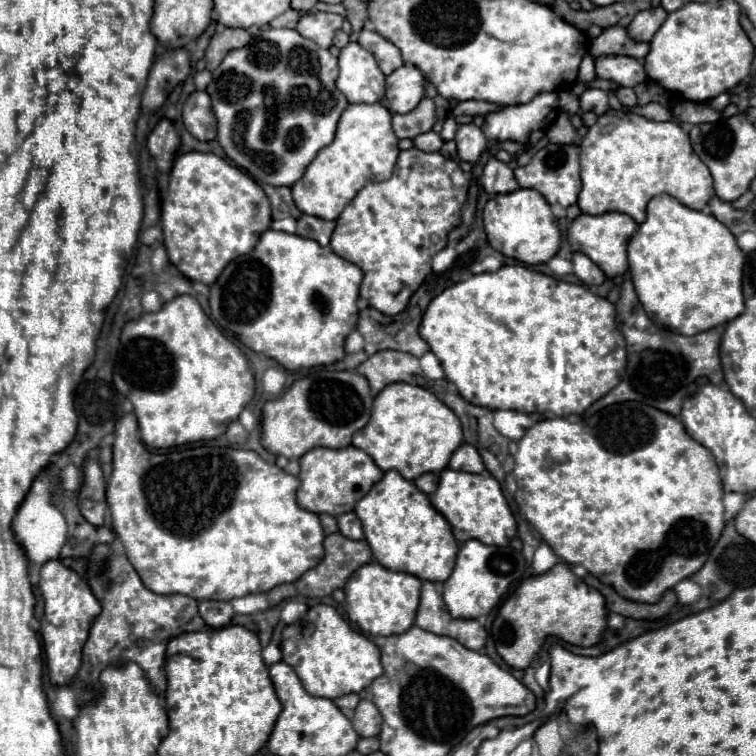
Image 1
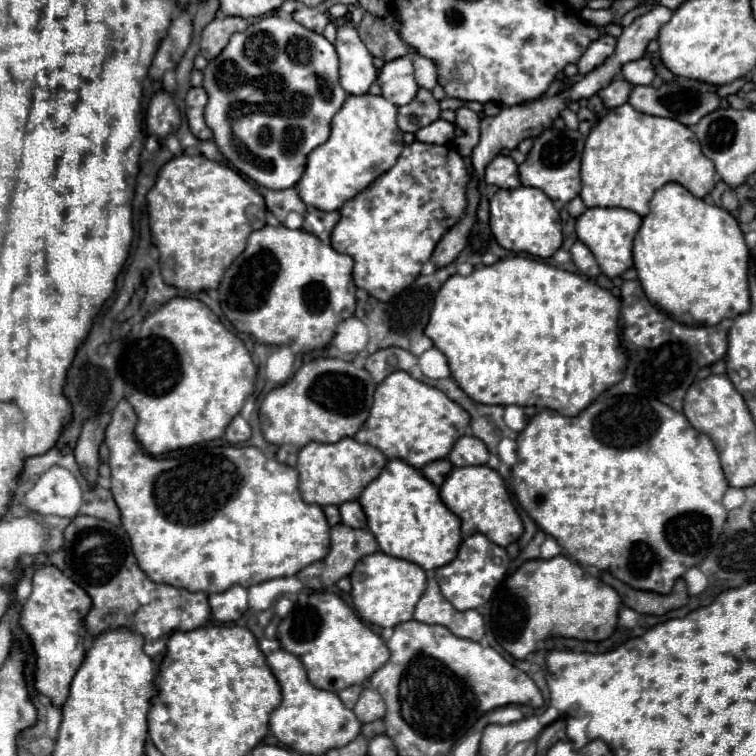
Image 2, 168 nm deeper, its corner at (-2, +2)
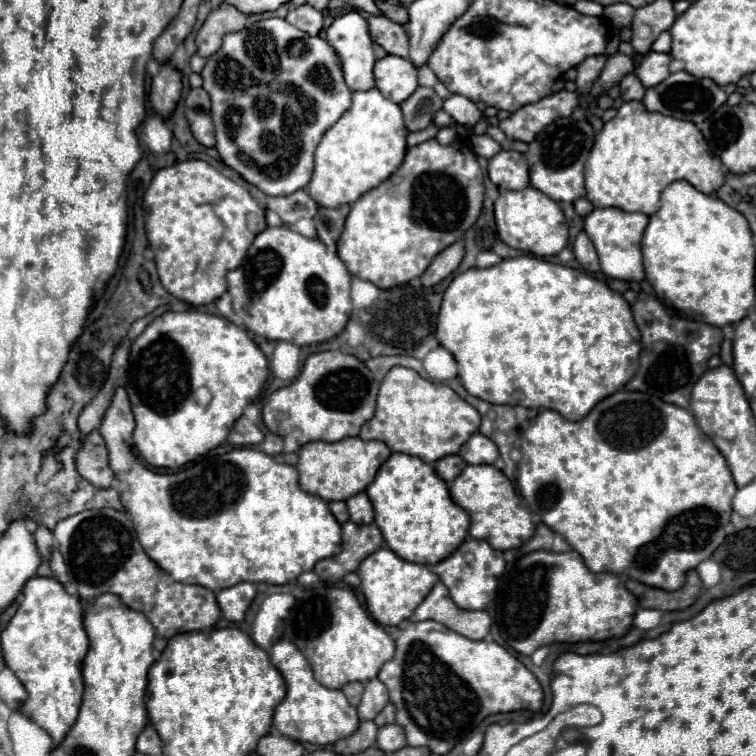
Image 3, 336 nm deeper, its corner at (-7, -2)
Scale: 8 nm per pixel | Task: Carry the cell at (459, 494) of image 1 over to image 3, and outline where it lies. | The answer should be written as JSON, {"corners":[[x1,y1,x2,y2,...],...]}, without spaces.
{"corners":[[491,464,467,466,451,484,453,500,471,514,471,530,469,534,479,540,487,540,495,550,511,550,519,548,535,534,535,524,531,520,529,510,521,504,519,494,511,480]]}

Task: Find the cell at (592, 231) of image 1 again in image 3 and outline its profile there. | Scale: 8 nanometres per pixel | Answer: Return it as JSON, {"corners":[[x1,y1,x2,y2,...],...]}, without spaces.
{"corners":[[595,208,585,218,585,232,597,248,601,260,601,272,619,278,619,280,635,280,641,282,645,278,643,260,641,260,641,236,649,216,643,212,625,212,621,208]]}

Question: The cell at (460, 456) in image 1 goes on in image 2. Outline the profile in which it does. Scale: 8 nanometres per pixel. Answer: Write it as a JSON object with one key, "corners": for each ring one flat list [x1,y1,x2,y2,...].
{"corners":[[474,436,458,438,448,456,448,460,454,466,480,466,480,464,486,464,488,458,490,458,490,454,488,454,484,442]]}

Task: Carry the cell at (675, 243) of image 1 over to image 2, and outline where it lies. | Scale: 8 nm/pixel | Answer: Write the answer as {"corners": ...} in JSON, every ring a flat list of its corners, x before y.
{"corners":[[680,184,662,186,634,238,634,268,646,298,668,316,688,314,694,324,718,324,750,308,748,246,730,212,694,198]]}

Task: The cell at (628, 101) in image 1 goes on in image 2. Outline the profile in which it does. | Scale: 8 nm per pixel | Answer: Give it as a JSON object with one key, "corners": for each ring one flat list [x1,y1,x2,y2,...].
{"corners":[[664,84,660,90,652,86,634,86,628,104,640,112,650,112,652,116,664,116,682,122,684,126,696,126,702,116,714,112,720,98,712,92,688,90,678,84]]}

